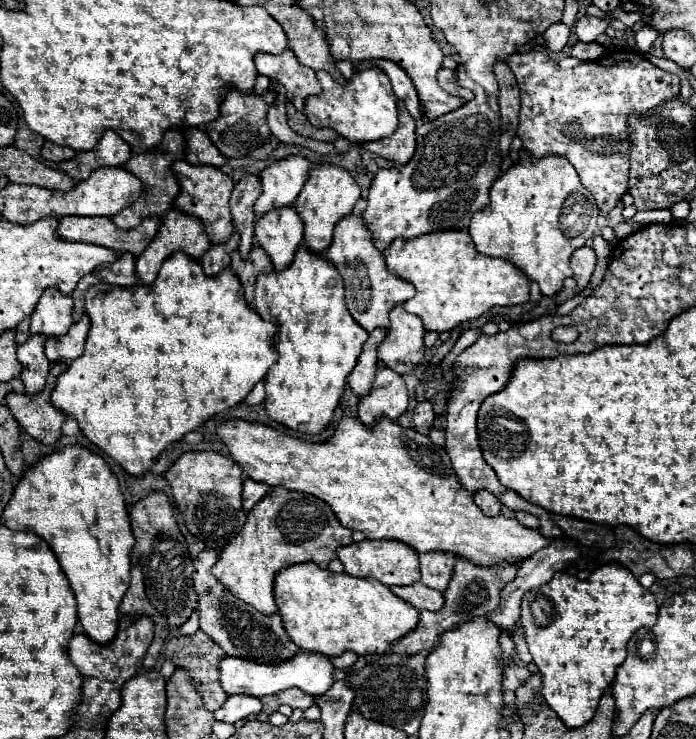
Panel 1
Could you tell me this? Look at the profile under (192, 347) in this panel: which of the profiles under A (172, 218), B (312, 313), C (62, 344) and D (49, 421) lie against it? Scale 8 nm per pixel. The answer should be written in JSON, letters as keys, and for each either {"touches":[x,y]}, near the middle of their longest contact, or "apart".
{"A":{"touches":[165,260]},"B":{"touches":[273,340]},"C":{"touches":[85,338]},"D":{"touches":[53,390]}}

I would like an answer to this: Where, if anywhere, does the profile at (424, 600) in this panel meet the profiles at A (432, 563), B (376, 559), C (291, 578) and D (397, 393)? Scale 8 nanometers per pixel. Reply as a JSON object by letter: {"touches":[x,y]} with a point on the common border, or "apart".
{"A":{"touches":[431,587]},"B":{"touches":[405,584]},"C":{"touches":[403,599]},"D":"apart"}

